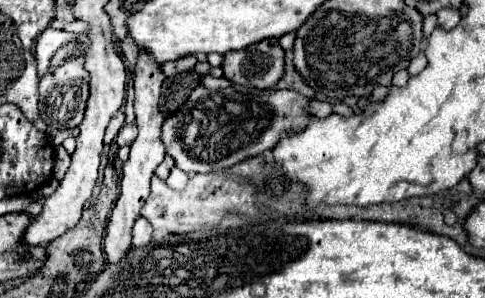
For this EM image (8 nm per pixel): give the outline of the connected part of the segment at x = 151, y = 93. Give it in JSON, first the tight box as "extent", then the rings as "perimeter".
{"extent":[104,51,166,265],"perimeter":[[[140,51],[138,53],[138,61],[134,65],[134,91],[136,91],[136,99],[134,99],[134,111],[136,111],[136,125],[138,125],[138,137],[130,147],[130,157],[128,161],[122,165],[122,181],[120,181],[120,195],[116,199],[116,205],[112,209],[112,215],[108,219],[108,227],[106,227],[106,239],[104,239],[104,251],[106,251],[106,261],[110,265],[118,265],[122,261],[122,257],[126,257],[126,253],[130,253],[132,249],[132,225],[134,219],[138,217],[148,193],[150,193],[150,179],[154,175],[154,169],[162,163],[166,151],[164,151],[164,143],[160,139],[162,135],[162,125],[164,125],[164,115],[160,113],[160,87],[164,81],[164,73],[160,69],[160,65],[156,63],[156,59],[146,53]]]}

